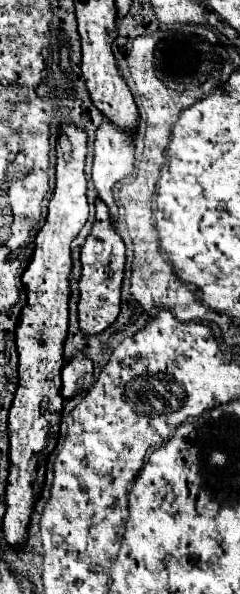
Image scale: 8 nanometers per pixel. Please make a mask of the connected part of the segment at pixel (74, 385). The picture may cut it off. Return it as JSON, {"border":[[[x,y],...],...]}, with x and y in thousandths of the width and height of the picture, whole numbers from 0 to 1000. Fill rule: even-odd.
{"border":[[[317,593],[308,606],[292,606],[267,623],[258,623],[258,653],[250,653],[250,667],[267,673],[308,670],[325,660],[358,657],[383,646],[383,609],[358,596]]]}

